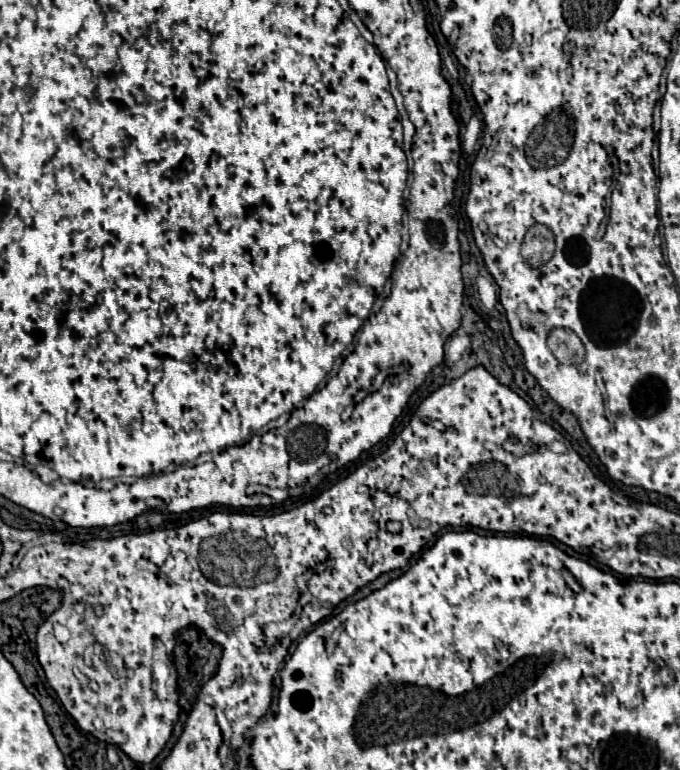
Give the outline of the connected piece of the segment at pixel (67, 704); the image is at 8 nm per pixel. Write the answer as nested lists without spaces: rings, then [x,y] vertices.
[[[48,620],[46,624],[42,624],[42,628],[38,630],[38,636],[36,636],[36,642],[38,642],[38,660],[46,672],[46,678],[48,678],[48,684],[54,688],[54,692],[58,694],[60,702],[64,704],[64,708],[72,714],[72,718],[78,722],[78,726],[86,732],[92,732],[92,708],[98,706],[98,694],[94,694],[92,690],[88,688],[82,688],[72,672],[74,668],[74,660],[72,656],[68,654],[68,650],[64,648],[64,644],[60,644],[52,632],[52,620]]]

